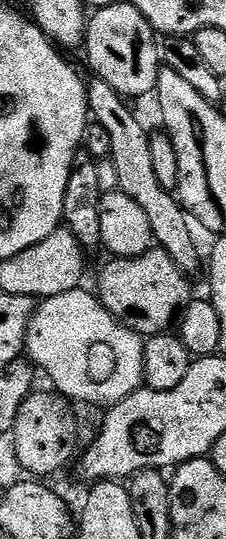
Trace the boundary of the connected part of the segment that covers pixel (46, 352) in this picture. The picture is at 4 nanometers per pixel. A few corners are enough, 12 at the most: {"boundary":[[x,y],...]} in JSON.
{"boundary":[[86,287],[35,308],[24,353],[79,406],[144,385],[144,339]]}

